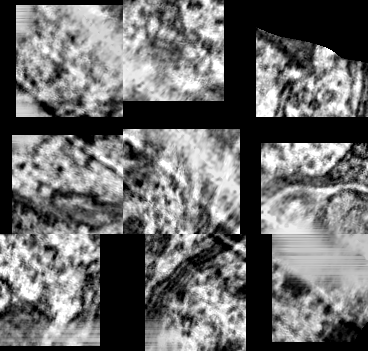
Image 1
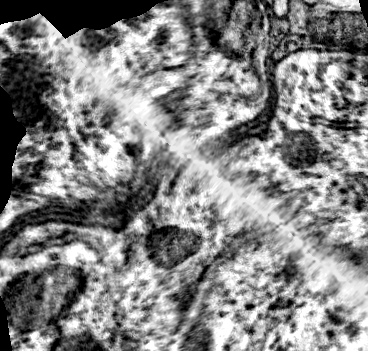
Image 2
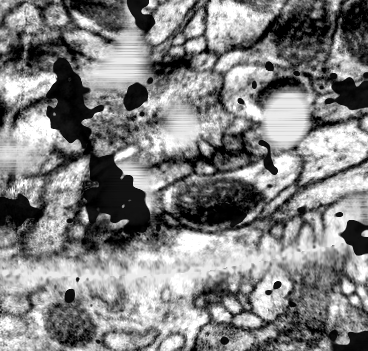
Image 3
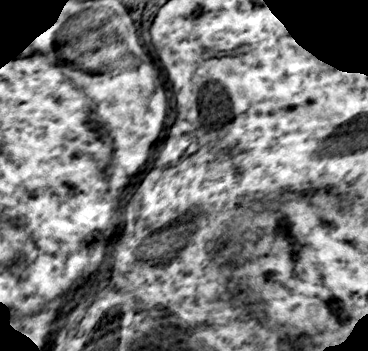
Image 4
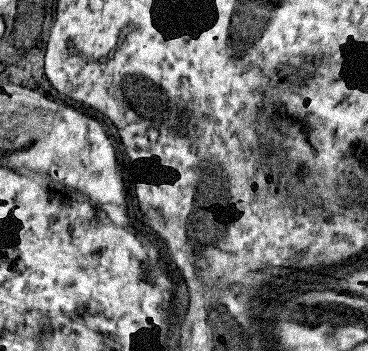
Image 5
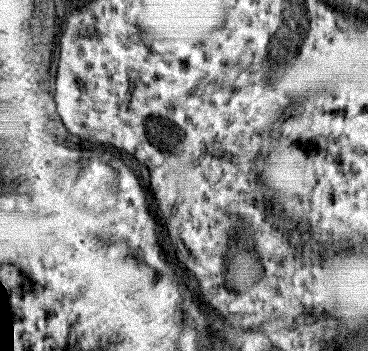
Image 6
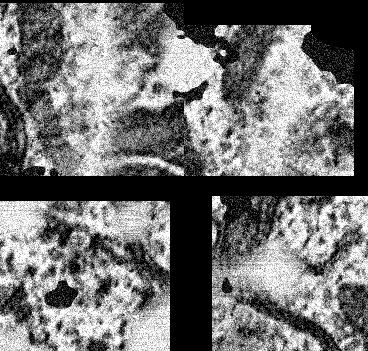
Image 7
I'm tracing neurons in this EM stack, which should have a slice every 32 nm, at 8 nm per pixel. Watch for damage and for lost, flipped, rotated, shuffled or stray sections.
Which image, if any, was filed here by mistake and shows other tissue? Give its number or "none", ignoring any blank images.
3

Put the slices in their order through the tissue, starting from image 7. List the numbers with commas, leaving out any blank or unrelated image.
7, 5, 4, 6, 2, 1

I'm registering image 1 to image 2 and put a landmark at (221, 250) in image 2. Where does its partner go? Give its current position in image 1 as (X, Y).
(127, 183)

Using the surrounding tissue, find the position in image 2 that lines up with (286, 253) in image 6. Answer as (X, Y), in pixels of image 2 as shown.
(189, 283)

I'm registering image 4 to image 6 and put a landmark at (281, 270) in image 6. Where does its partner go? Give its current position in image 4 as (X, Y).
(179, 277)

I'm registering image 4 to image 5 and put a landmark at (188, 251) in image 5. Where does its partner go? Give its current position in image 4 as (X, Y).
(133, 253)

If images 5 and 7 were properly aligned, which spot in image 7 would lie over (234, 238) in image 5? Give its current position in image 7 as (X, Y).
(67, 75)

